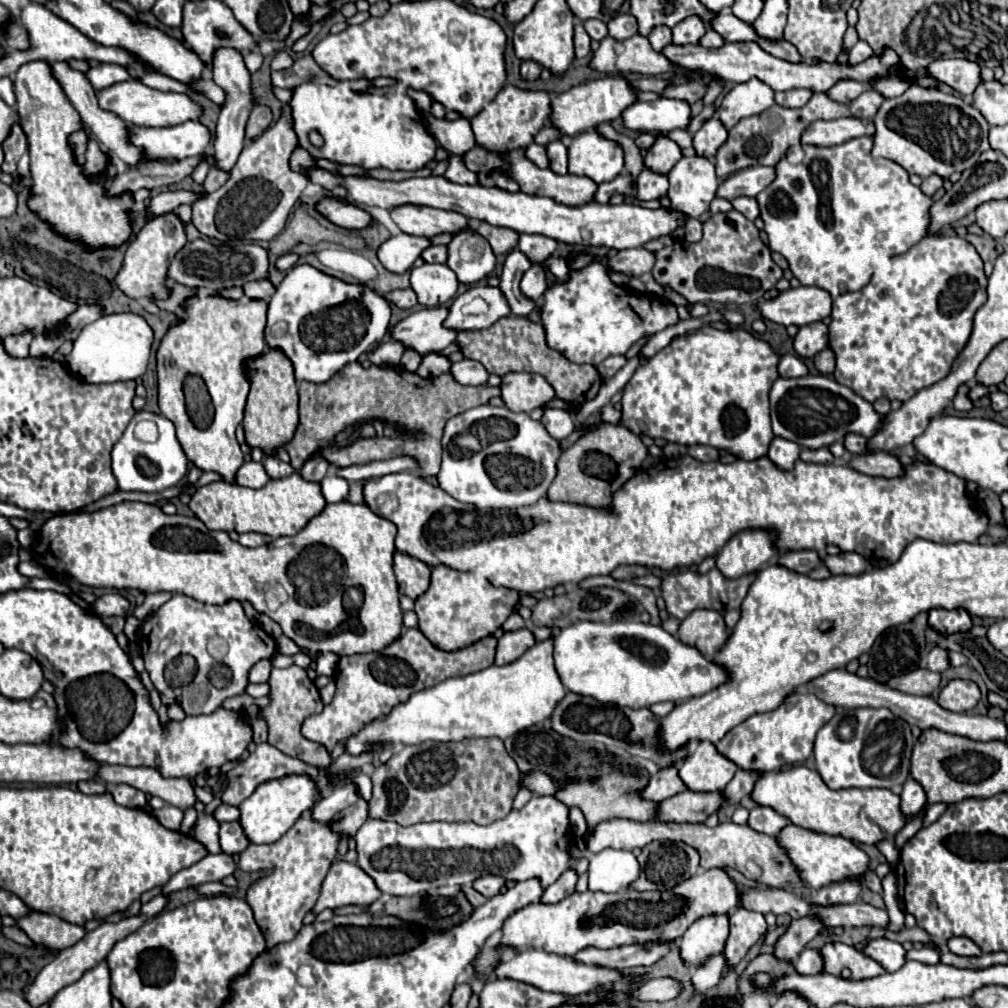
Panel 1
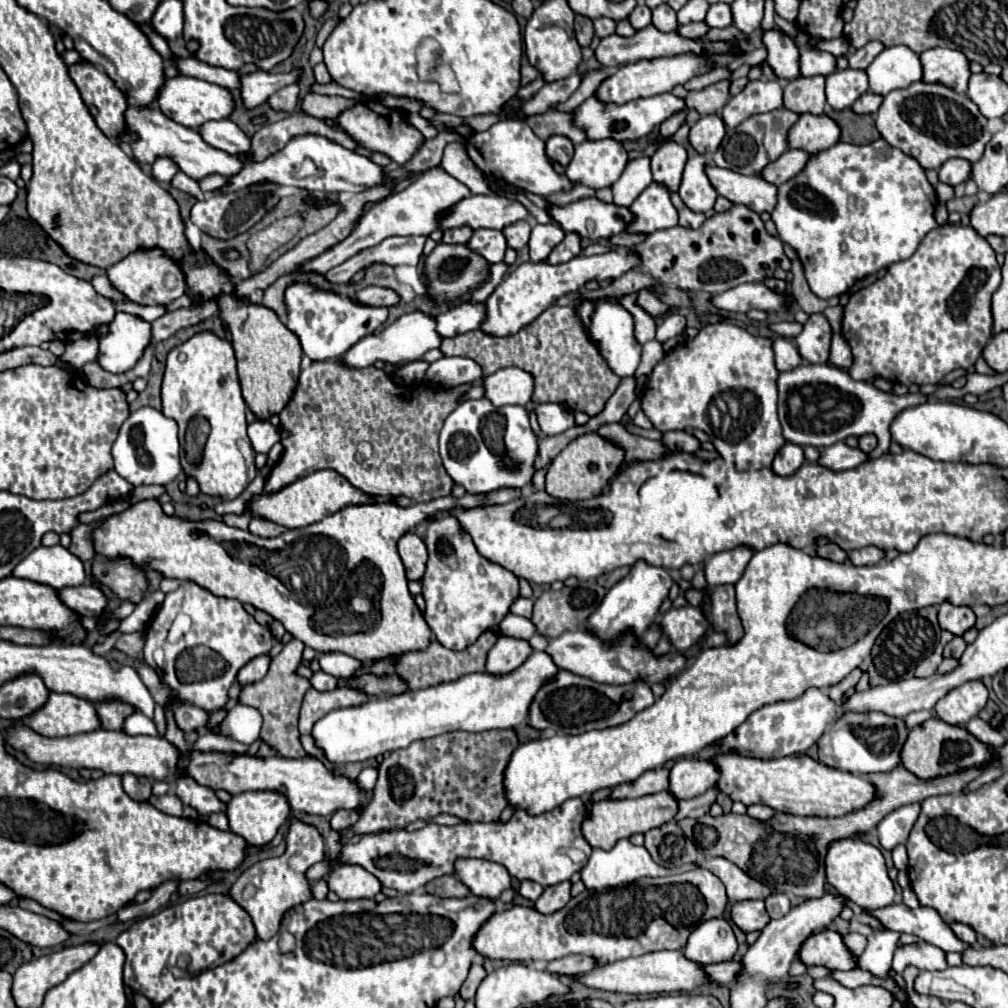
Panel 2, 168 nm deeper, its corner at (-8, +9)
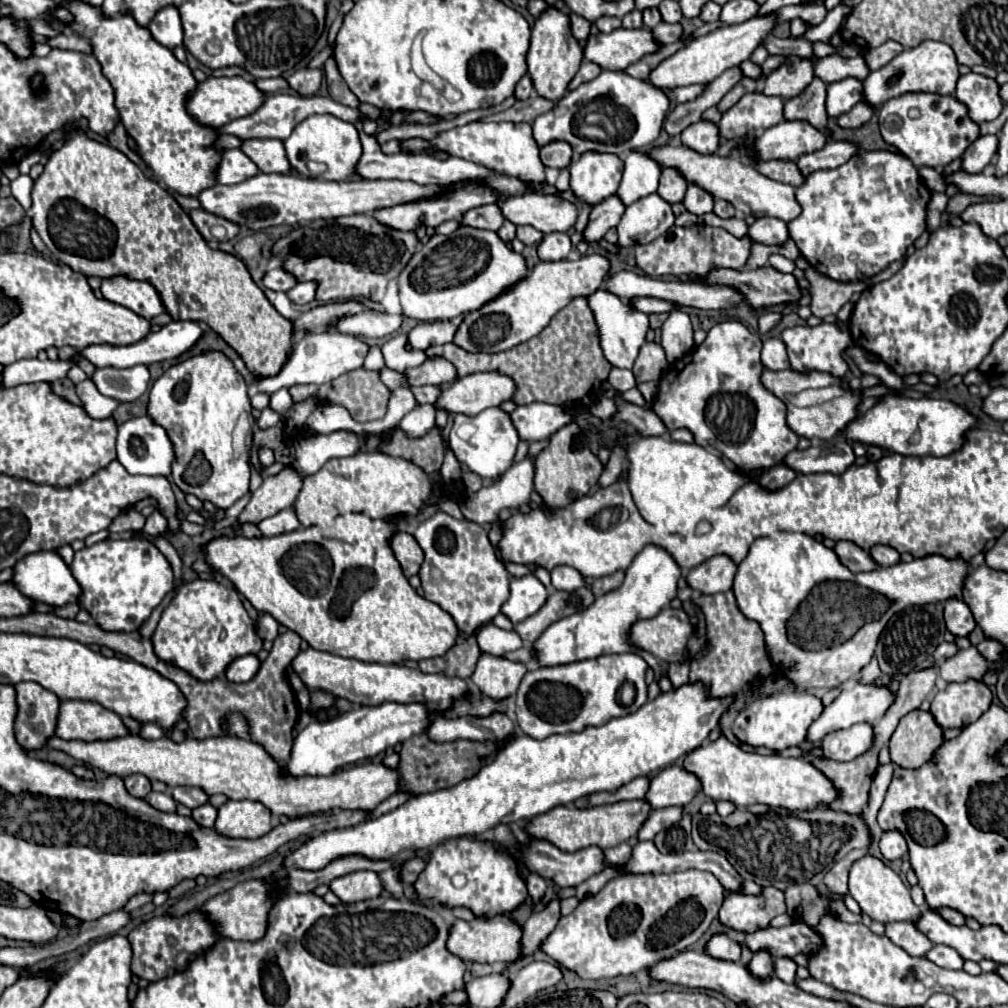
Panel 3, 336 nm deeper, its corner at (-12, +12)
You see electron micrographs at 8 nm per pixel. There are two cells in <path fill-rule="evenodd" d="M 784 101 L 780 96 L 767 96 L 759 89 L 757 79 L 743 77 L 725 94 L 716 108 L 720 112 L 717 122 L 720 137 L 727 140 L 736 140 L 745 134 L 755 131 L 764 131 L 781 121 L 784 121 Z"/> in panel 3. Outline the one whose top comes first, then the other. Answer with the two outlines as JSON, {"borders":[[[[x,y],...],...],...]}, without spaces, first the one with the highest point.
{"borders":[[[[743,77],[736,85],[725,94],[716,108],[720,115],[723,115],[742,98],[747,92],[754,92],[759,89],[757,79]]],[[[760,89],[747,92],[721,115],[717,122],[720,137],[736,140],[745,134],[764,131],[784,121],[784,101],[780,96],[767,96]]]]}

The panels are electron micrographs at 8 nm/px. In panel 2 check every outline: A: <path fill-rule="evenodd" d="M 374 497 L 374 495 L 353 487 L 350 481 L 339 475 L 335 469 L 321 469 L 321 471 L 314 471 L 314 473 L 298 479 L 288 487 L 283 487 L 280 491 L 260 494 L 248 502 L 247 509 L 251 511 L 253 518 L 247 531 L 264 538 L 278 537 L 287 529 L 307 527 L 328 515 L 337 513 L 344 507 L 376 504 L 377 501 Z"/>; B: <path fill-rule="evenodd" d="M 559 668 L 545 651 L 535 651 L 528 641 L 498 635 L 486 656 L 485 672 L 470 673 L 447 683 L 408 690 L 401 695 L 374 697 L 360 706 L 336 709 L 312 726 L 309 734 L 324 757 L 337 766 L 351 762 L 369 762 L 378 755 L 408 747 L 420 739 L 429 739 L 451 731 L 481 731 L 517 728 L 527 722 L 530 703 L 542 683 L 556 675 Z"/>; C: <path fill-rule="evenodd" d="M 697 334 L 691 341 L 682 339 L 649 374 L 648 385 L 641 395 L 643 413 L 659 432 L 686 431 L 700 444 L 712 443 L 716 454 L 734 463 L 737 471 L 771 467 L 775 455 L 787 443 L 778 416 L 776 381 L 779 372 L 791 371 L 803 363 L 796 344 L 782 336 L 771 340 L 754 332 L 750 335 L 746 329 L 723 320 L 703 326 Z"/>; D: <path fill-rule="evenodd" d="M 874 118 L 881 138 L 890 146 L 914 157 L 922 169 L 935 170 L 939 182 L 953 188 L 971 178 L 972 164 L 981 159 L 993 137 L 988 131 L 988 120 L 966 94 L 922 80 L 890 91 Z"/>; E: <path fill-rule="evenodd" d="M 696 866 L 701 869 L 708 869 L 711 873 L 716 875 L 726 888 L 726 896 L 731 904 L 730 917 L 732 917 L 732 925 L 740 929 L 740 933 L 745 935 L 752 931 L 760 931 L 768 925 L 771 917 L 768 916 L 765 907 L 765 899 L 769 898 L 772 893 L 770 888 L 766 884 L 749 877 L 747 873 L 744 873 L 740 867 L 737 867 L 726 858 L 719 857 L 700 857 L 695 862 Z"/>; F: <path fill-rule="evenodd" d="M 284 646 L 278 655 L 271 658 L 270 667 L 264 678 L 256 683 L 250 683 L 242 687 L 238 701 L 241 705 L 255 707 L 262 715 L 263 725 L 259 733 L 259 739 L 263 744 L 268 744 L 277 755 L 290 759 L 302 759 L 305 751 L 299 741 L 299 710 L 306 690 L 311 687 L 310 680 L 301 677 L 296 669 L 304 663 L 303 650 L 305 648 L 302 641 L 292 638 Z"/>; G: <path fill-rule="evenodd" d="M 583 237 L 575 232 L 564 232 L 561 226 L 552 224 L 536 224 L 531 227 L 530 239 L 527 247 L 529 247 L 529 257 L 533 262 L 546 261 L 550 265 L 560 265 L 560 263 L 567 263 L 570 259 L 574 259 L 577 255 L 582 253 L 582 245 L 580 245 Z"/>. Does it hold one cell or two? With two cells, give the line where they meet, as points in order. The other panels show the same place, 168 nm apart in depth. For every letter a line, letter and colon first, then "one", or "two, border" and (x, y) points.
A: two, border (253, 517), (267, 518), (287, 528)
B: two, border (534, 651), (516, 668), (505, 674), (484, 672)
C: two, border (772, 340), (773, 364), (778, 372)
D: two, border (971, 164), (965, 158), (948, 158), (939, 167), (938, 171)
E: two, border (764, 900), (746, 898), (730, 903)
F: one
G: two, border (565, 232), (561, 241), (544, 259)

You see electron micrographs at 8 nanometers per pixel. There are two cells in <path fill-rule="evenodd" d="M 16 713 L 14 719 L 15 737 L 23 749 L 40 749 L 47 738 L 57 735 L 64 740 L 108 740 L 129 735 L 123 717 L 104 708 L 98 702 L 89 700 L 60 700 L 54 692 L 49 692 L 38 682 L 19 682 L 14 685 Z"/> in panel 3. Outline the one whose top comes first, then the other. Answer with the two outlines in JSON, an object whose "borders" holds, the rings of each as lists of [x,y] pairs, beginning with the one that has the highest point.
{"borders":[[[[19,682],[14,689],[16,741],[25,750],[40,749],[45,746],[47,738],[55,735],[61,700],[38,682]]],[[[61,700],[55,735],[64,740],[108,740],[129,735],[123,717],[89,700]]]]}

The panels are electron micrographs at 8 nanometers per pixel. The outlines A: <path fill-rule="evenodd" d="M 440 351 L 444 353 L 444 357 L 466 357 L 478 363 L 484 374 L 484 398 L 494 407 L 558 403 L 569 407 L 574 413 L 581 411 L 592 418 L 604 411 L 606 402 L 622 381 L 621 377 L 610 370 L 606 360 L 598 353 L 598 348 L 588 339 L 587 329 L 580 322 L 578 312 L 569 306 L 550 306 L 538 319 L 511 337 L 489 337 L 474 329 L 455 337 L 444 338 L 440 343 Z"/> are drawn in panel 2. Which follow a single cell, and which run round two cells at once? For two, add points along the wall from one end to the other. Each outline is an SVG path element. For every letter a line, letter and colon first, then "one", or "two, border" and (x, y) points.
A: two, border (484, 375), (506, 366), (517, 366), (527, 371), (533, 378), (531, 402)

